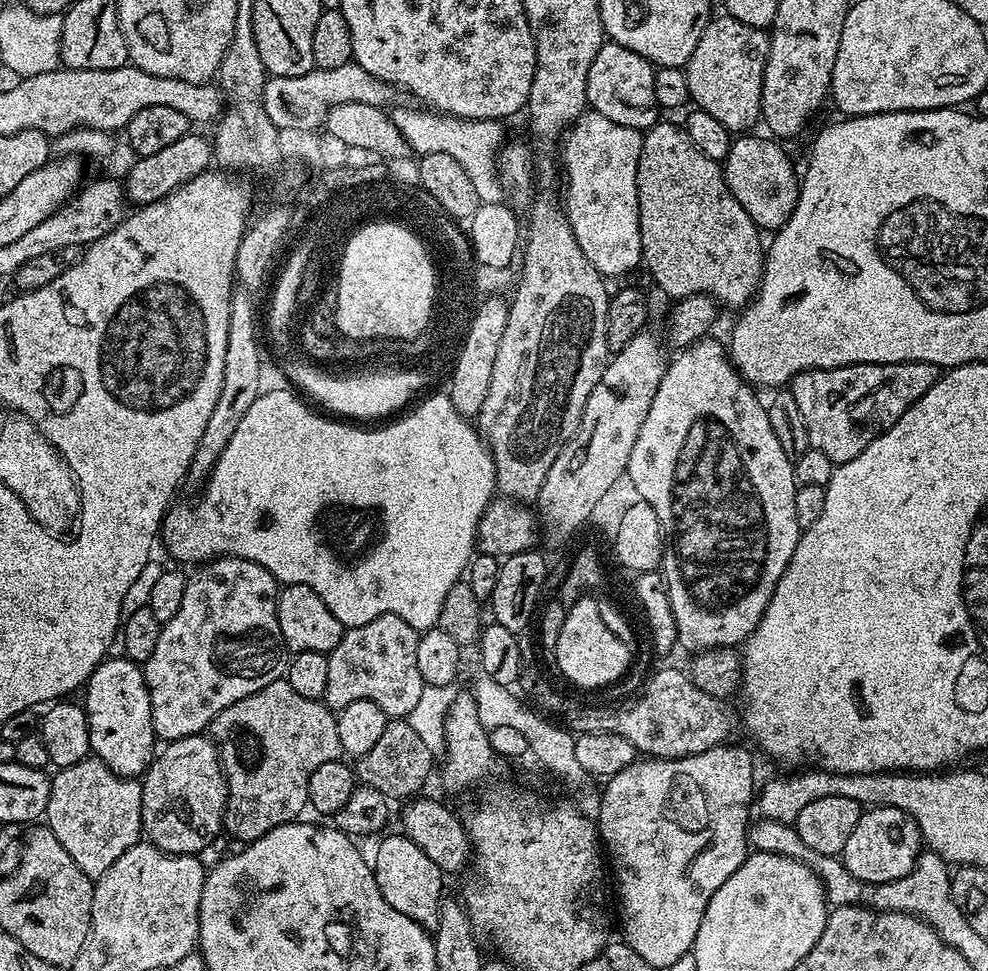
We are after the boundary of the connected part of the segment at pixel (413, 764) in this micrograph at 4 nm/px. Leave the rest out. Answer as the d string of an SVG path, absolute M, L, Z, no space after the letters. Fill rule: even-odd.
M392 718L378 737L378 743L355 761L354 771L359 783L382 790L389 801L404 802L425 791L424 783L432 772L432 760L434 754L422 743L422 737L415 732L414 726L410 726L407 719Z

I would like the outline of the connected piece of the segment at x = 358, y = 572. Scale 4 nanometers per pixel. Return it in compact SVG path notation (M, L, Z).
M276 388L273 392L261 391L254 406L246 410L246 418L242 418L230 442L226 442L226 450L222 450L222 458L218 458L214 470L208 475L206 481L208 489L201 494L200 501L196 505L177 503L164 515L162 548L164 544L165 550L180 566L185 566L184 564L199 566L213 559L214 554L237 556L258 562L258 566L270 570L270 574L276 577L281 585L310 586L310 590L314 590L314 594L318 594L318 598L322 598L322 602L330 606L330 614L334 614L334 618L338 618L338 622L342 622L345 629L360 628L382 614L398 614L398 618L410 622L410 626L418 630L437 627L436 619L442 610L442 602L446 602L446 594L450 594L450 586L461 583L462 573L467 569L468 562L474 555L478 522L486 506L492 503L494 493L497 491L496 463L492 461L488 445L484 443L477 425L471 419L458 414L458 410L454 410L448 395L432 396L429 400L418 404L404 414L409 416L401 415L396 418L401 420L393 419L388 422L393 424L388 424L385 428L363 432L360 429L363 427L311 412L294 393L287 392L284 388Z

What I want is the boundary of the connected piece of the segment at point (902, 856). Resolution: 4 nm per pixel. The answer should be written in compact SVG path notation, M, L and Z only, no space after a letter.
M872 806L861 811L858 826L854 826L850 838L846 838L842 859L846 870L850 870L855 880L860 880L863 884L881 884L894 882L910 874L921 851L922 837L916 819L900 808Z

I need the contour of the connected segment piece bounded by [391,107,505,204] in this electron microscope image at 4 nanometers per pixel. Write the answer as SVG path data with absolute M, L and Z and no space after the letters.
M399 108L391 113L391 117L413 153L420 156L450 154L450 158L455 158L462 165L462 170L470 174L470 182L474 182L474 190L478 190L480 201L485 204L498 204L505 199L505 185L498 171L498 153L505 143L505 125L501 121L462 120L458 116L435 114L428 110L414 112L410 108Z

